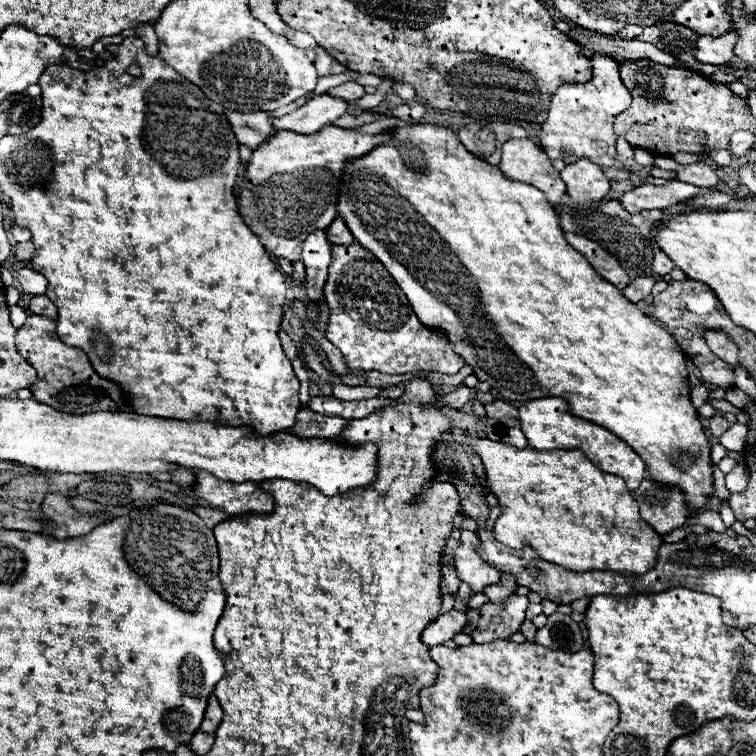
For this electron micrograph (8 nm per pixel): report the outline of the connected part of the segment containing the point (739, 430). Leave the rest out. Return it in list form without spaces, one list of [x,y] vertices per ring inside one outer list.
[[[732,424],[720,438],[720,444],[730,450],[730,452],[742,452],[744,448],[744,442],[746,442],[746,432],[748,428],[744,424]]]

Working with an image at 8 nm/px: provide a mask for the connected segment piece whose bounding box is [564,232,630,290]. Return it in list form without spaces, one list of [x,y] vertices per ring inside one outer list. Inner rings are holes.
[[[566,232],[564,236],[566,236],[566,240],[568,240],[568,244],[570,244],[572,248],[576,248],[580,254],[586,256],[586,260],[592,264],[592,268],[594,268],[602,278],[606,278],[608,282],[612,282],[618,290],[624,290],[624,288],[628,286],[630,278],[628,278],[626,270],[624,270],[624,268],[618,264],[618,260],[616,260],[612,254],[608,254],[600,244],[588,240],[586,236],[578,236],[578,234],[572,234],[572,232]]]

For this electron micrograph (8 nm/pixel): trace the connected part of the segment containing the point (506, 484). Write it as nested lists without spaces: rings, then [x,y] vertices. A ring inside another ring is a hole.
[[[482,438],[476,444],[476,452],[486,466],[490,492],[498,496],[498,502],[502,506],[502,516],[494,526],[494,538],[498,542],[518,550],[530,546],[540,558],[574,572],[614,570],[628,574],[644,574],[656,564],[662,536],[640,518],[638,504],[628,492],[624,480],[620,480],[620,476],[600,472],[600,468],[588,462],[580,454],[580,450],[518,450],[502,442]]]

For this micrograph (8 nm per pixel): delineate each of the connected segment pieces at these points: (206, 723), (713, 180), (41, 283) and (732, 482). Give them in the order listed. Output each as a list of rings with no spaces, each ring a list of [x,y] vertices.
[[[214,694],[210,696],[208,702],[210,704],[206,708],[206,716],[204,716],[200,728],[204,728],[204,732],[208,732],[208,734],[214,734],[216,728],[218,728],[218,724],[220,724],[220,720],[222,720],[222,708],[220,708],[220,704],[218,704],[218,700],[216,700]]]
[[[706,162],[680,166],[678,168],[678,180],[684,180],[688,184],[696,184],[700,188],[714,188],[714,186],[718,186],[718,176]]]
[[[20,268],[18,274],[16,274],[16,280],[22,286],[22,290],[26,294],[32,294],[32,296],[44,294],[46,292],[46,286],[48,286],[46,278],[42,274],[36,274],[32,268]]]
[[[738,462],[736,468],[730,474],[726,474],[726,488],[730,490],[730,494],[736,494],[736,492],[742,492],[746,484],[748,484],[748,468],[746,464]]]

